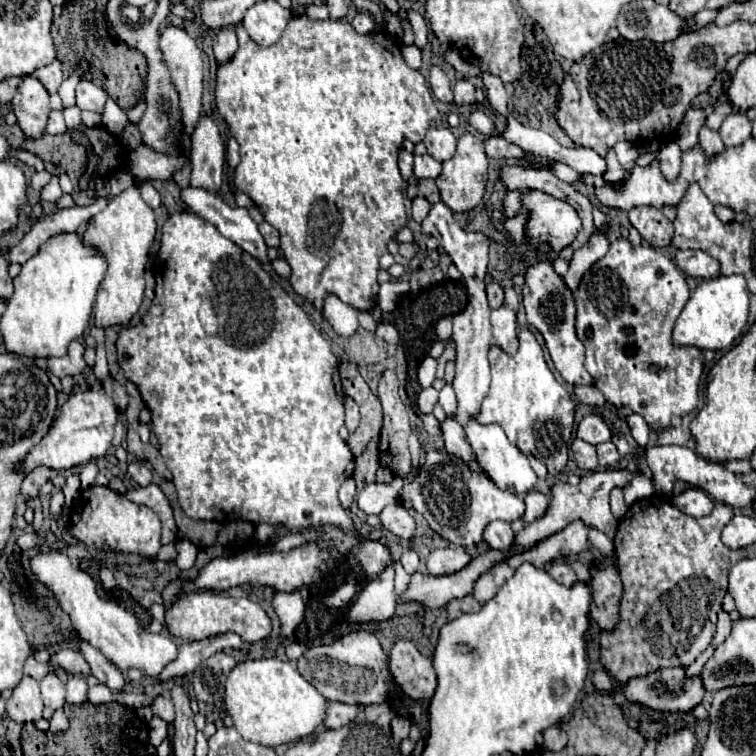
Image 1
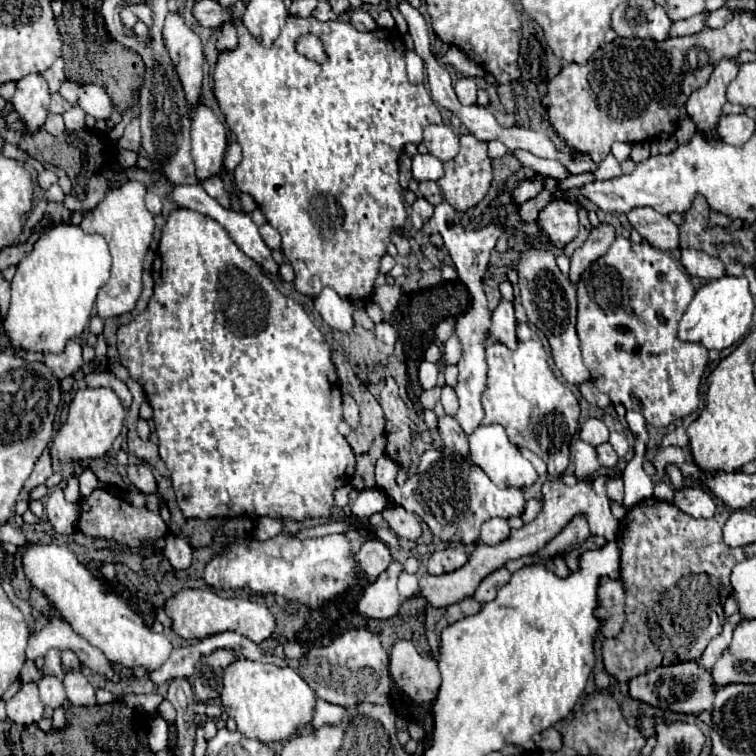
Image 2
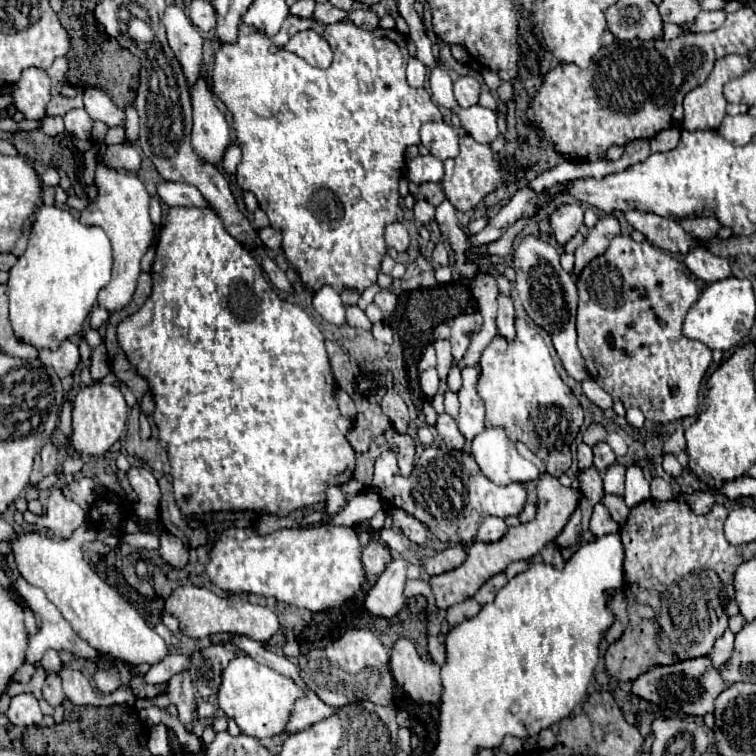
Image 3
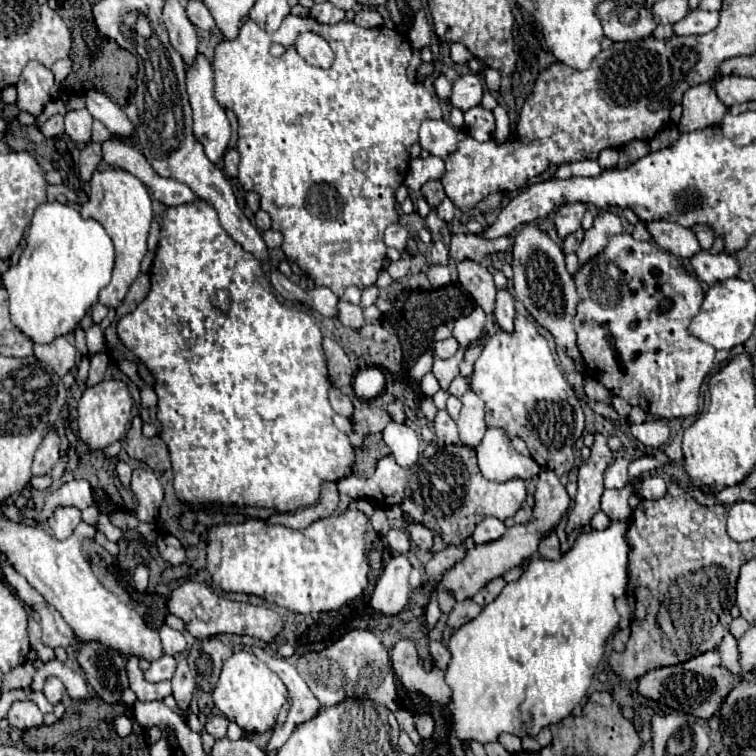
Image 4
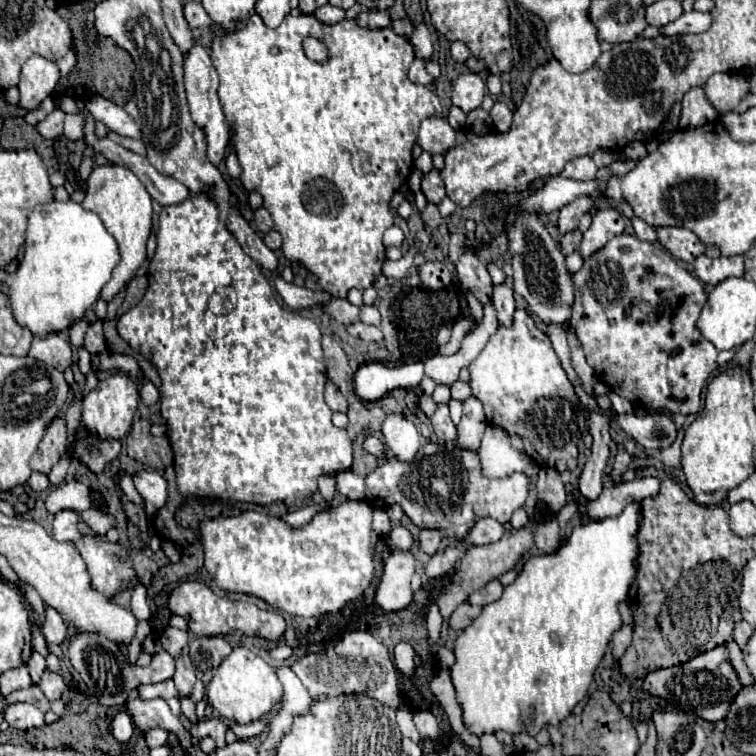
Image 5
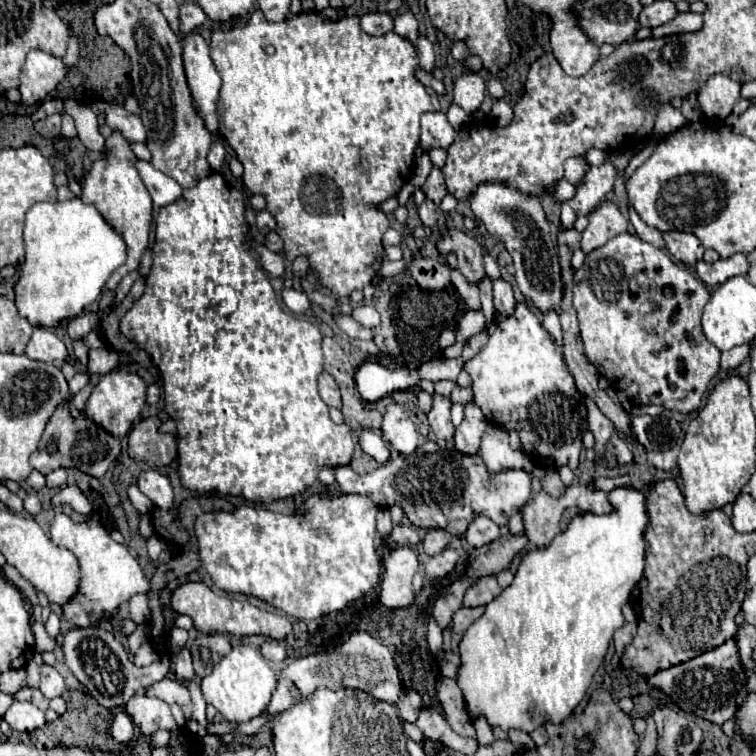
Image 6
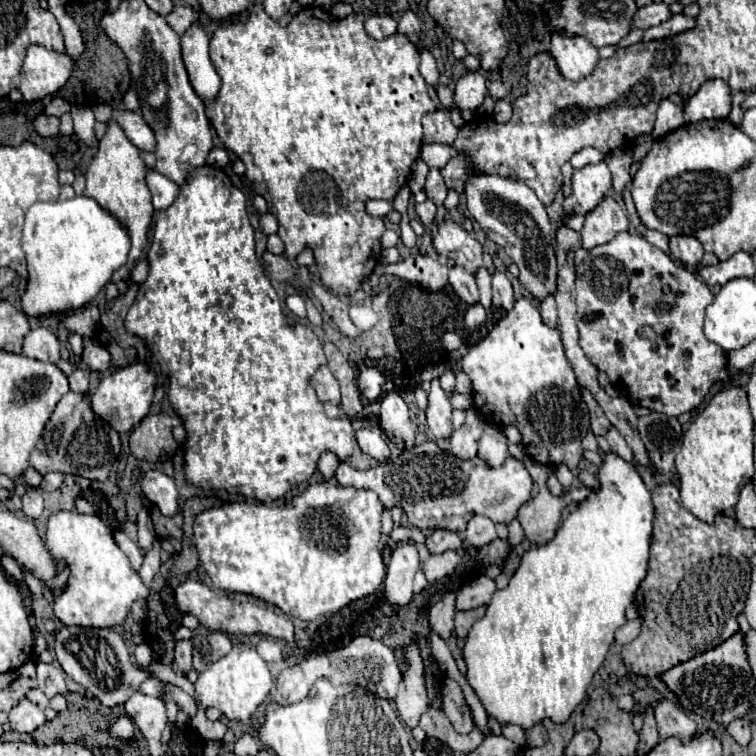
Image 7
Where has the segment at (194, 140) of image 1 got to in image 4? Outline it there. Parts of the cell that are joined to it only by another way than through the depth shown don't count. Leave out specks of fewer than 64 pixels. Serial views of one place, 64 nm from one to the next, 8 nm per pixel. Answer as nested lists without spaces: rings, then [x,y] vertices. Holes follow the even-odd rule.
[[[198,54],[194,58],[194,62],[188,66],[188,70],[186,70],[186,90],[188,90],[190,106],[192,106],[192,112],[194,112],[194,132],[196,132],[198,140],[204,144],[204,152],[206,152],[208,160],[210,162],[220,162],[224,152],[226,152],[226,146],[230,142],[232,130],[230,130],[230,122],[226,118],[224,108],[214,98],[214,70],[212,70],[212,64],[208,62],[208,58],[204,54]]]

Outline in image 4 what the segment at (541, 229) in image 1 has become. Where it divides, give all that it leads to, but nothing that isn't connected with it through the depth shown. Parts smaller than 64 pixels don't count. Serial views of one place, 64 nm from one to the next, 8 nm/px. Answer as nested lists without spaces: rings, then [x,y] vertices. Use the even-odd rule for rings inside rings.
[[[582,202],[564,204],[556,212],[556,230],[558,230],[558,236],[564,238],[564,236],[576,232],[580,228],[580,220],[582,220],[584,212],[586,212],[586,204],[582,204]]]

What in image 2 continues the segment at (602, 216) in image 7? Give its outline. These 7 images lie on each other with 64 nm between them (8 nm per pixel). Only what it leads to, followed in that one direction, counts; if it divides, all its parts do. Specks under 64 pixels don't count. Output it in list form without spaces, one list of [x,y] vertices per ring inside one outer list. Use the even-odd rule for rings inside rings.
[[[598,224],[596,228],[592,228],[588,240],[574,250],[572,254],[572,266],[570,266],[570,280],[578,282],[580,274],[600,256],[604,256],[604,252],[610,248],[612,240],[616,238],[616,230],[612,224]]]

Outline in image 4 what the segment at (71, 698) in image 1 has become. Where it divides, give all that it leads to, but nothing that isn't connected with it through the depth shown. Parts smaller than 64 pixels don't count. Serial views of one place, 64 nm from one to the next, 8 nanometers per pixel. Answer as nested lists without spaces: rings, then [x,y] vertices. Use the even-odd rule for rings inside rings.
[[[56,658],[50,660],[50,662],[46,662],[42,668],[36,670],[30,688],[32,688],[32,690],[42,690],[44,678],[48,678],[48,676],[52,676],[52,674],[62,680],[66,692],[72,700],[86,700],[86,698],[90,696],[90,690],[88,690],[88,684],[84,682],[84,678],[82,678],[80,674],[76,674],[76,672],[66,666],[66,664],[58,662]]]

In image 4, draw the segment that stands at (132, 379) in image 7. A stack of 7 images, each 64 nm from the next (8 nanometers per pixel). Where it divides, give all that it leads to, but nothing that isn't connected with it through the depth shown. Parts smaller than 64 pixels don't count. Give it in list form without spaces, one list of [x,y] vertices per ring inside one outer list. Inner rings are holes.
[[[110,378],[110,380],[102,380],[92,388],[86,388],[78,402],[78,416],[76,416],[82,440],[92,450],[102,450],[108,444],[120,440],[132,420],[132,406],[134,406],[134,400],[130,396],[130,388],[122,380]]]

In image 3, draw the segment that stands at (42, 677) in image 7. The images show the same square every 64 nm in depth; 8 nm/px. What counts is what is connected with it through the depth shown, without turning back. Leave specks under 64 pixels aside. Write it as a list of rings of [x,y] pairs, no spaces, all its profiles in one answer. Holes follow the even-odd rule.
[[[48,674],[46,682],[44,682],[44,688],[42,688],[42,694],[44,694],[44,698],[48,700],[50,706],[62,704],[64,690],[62,690],[62,682],[60,682],[58,674]]]

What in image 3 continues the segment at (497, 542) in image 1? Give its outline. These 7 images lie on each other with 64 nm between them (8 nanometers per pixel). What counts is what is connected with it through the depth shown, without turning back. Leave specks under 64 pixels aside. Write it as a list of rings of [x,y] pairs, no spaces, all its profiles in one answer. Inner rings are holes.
[[[488,516],[488,518],[482,520],[482,524],[478,528],[476,542],[496,542],[496,540],[500,540],[506,534],[506,530],[508,530],[508,526],[504,524],[502,518]]]

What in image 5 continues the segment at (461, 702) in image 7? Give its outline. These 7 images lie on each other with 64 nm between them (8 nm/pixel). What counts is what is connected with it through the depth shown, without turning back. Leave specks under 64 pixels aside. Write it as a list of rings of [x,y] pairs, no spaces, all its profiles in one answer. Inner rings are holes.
[[[440,672],[434,680],[432,680],[432,692],[434,696],[438,698],[438,702],[442,704],[448,720],[450,720],[450,728],[456,736],[460,736],[462,742],[466,742],[476,754],[480,754],[480,744],[478,744],[478,736],[472,734],[464,720],[462,720],[462,708],[458,704],[458,698],[456,698],[456,690],[454,690],[454,684],[450,680],[450,672]]]

